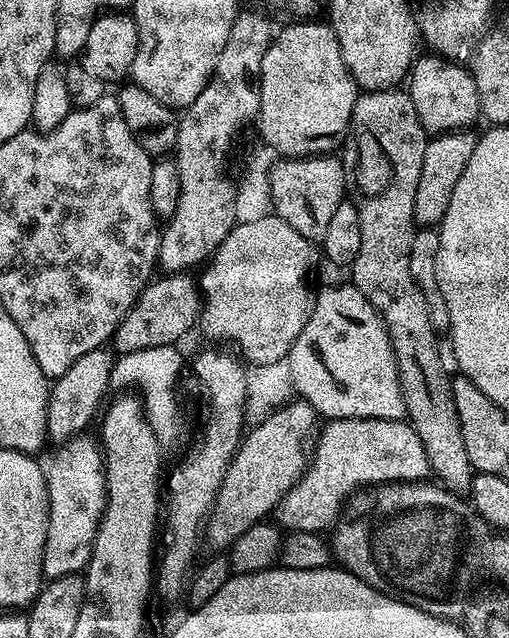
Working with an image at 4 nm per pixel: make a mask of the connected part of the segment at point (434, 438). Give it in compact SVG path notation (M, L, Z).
M404 89L364 91L357 94L348 130L350 143L352 139L352 147L356 150L356 159L349 158L346 163L350 172L346 195L354 209L358 209L358 221L362 225L362 249L352 262L350 283L360 290L362 297L366 297L370 305L374 305L390 337L400 388L404 394L404 414L407 422L418 433L422 449L426 449L431 474L437 475L435 478L447 490L464 493L472 485L472 462L470 457L466 457L466 443L462 441L462 429L452 400L450 375L444 372L444 367L440 364L440 347L436 344L437 328L430 325L430 309L426 309L426 297L422 297L422 289L418 289L418 285L414 285L414 277L410 277L410 245L418 230L414 217L414 193L418 193L422 157L426 157L430 135L424 130L418 109L414 109L414 101Z

